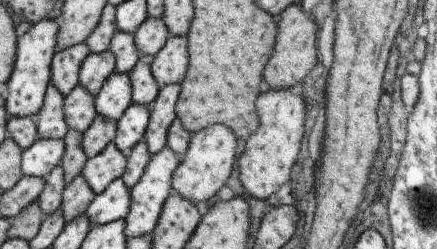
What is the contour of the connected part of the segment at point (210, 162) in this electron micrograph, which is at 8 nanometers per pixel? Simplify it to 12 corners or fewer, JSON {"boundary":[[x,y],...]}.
{"boundary":[[227,126],[191,133],[171,191],[205,202],[236,163]]}

